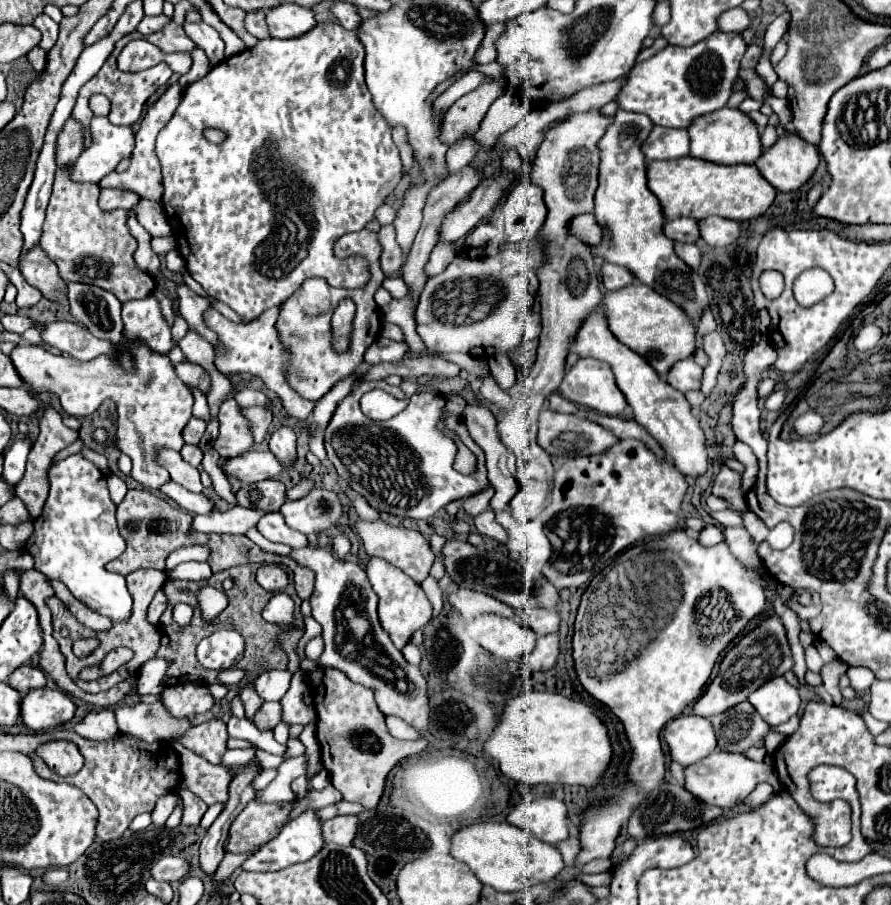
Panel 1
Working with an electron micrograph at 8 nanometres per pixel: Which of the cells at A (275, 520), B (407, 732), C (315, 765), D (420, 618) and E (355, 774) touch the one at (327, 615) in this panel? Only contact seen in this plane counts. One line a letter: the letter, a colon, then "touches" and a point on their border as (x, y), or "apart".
A: touches (301, 547)
B: touches (404, 721)
C: apart
D: touches (378, 614)
E: touches (358, 683)

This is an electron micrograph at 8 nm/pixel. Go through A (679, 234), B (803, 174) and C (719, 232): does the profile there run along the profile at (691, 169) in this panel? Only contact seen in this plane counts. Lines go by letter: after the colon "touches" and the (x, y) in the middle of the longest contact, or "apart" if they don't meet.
A: touches (683, 216)
B: touches (764, 177)
C: touches (721, 216)

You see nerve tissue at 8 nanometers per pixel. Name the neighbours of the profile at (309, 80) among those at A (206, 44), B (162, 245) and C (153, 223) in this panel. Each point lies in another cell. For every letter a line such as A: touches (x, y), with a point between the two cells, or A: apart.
A: touches (219, 63)
B: touches (176, 241)
C: touches (166, 217)

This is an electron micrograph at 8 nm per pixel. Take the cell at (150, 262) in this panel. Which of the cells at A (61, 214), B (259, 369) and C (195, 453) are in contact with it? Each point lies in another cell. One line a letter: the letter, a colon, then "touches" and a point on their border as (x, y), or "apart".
A: touches (136, 248)
B: apart
C: apart

